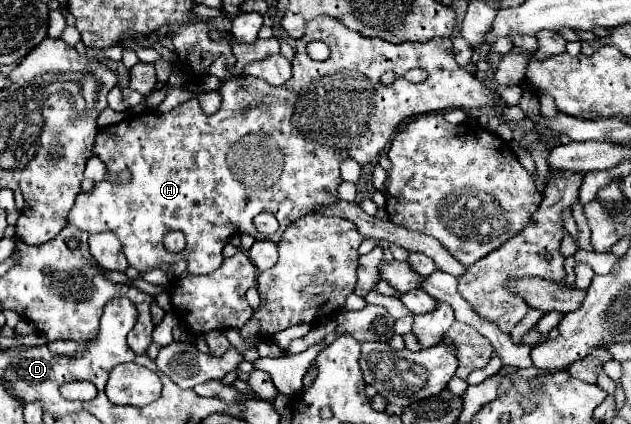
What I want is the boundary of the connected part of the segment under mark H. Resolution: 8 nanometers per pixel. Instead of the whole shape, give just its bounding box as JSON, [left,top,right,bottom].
[68,16,502,274]

